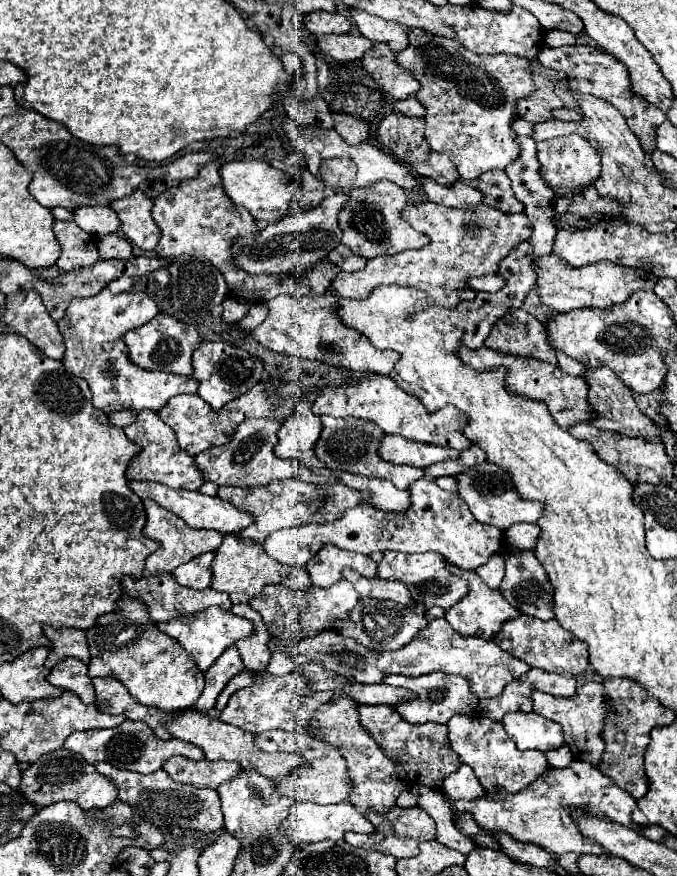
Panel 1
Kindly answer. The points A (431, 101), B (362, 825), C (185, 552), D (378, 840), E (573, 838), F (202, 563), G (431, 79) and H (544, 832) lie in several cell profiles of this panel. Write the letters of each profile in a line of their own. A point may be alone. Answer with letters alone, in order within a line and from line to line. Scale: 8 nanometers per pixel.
A G
B
C
D
E H
F

